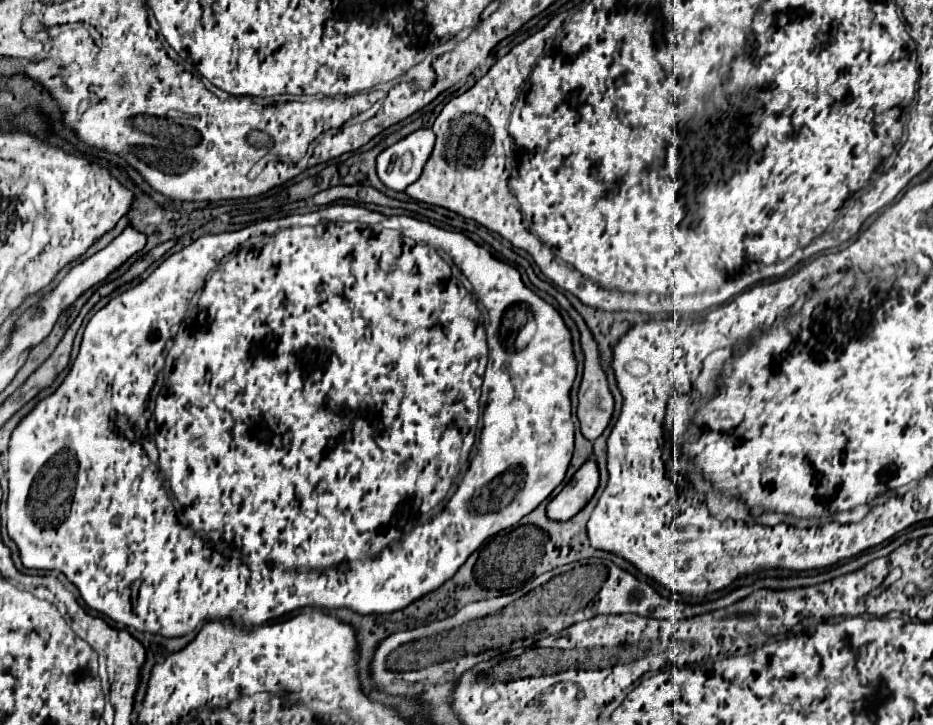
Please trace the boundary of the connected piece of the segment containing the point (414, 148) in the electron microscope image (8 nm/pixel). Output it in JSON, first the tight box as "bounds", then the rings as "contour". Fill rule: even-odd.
{"bounds":[376,128,434,192],"contour":[[[420,128],[396,144],[388,146],[376,158],[378,178],[392,190],[404,192],[404,188],[420,176],[424,162],[434,146],[434,134],[430,128]]]}

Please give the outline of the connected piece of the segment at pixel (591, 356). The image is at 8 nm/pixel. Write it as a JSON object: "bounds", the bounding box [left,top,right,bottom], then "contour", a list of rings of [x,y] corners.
{"bounds":[554,290,614,441],"contour":[[[556,290],[554,298],[558,300],[558,304],[574,318],[574,322],[578,324],[580,328],[580,334],[582,334],[582,350],[584,350],[584,376],[582,376],[582,384],[580,384],[578,392],[578,406],[577,406],[577,417],[580,422],[580,428],[583,436],[593,441],[599,437],[602,432],[610,424],[610,418],[614,414],[614,396],[610,392],[610,386],[608,386],[608,378],[606,378],[606,372],[602,370],[602,358],[600,358],[600,350],[598,350],[598,344],[596,340],[592,338],[592,332],[588,330],[584,318],[574,310],[574,306],[566,300],[564,294],[560,294]]]}

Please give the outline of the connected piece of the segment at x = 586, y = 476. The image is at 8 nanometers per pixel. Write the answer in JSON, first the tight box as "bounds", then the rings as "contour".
{"bounds":[548,456,600,522],"contour":[[[592,456],[580,466],[580,470],[562,488],[562,492],[548,504],[548,516],[552,520],[562,520],[562,522],[572,518],[588,504],[598,484],[600,484],[600,472],[598,472],[596,458]]]}

